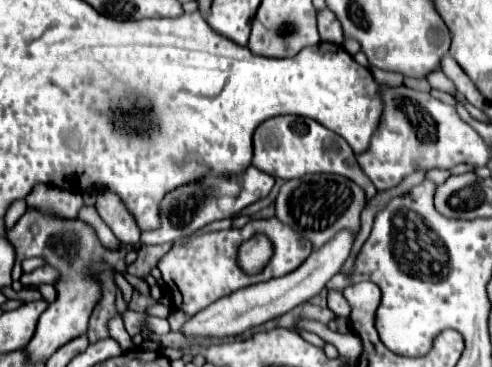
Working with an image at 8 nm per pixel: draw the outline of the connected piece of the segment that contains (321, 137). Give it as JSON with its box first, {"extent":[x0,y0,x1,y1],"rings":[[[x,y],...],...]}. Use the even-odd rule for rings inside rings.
{"extent":[252,115,376,199],"rings":[[[280,115],[280,117],[272,117],[264,121],[254,133],[252,165],[256,165],[260,171],[272,177],[280,177],[286,181],[304,177],[308,173],[336,173],[336,175],[344,175],[356,181],[366,191],[368,199],[376,195],[376,187],[366,177],[366,173],[360,169],[350,145],[342,137],[338,137],[338,143],[336,143],[336,133],[328,131],[318,121],[306,119],[306,117]]]}

